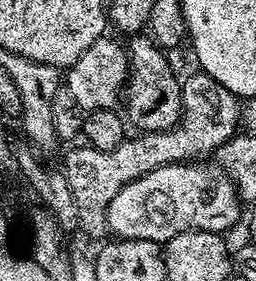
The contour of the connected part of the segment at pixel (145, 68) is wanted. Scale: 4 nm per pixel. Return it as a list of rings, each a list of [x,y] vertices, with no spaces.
[[[135,34],[130,37],[131,41],[126,41],[127,59],[129,61],[129,79],[125,89],[125,104],[127,100],[127,112],[125,116],[132,125],[139,127],[140,133],[164,132],[174,128],[178,124],[183,113],[183,85],[180,77],[170,68],[167,61],[167,53],[160,48],[150,35]]]

